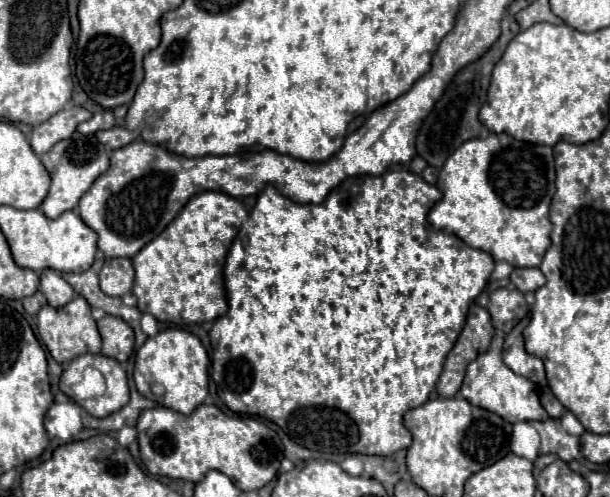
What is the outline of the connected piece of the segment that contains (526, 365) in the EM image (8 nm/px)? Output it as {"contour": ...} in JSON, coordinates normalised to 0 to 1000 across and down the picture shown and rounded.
{"contour":[[[857,640],[828,680],[825,692],[825,728],[831,728],[831,736],[844,748],[854,753],[861,761],[867,761],[874,773],[880,777],[897,777],[897,757],[893,757],[893,736],[890,724],[867,712],[857,696],[857,660],[864,656],[867,640]]]}

